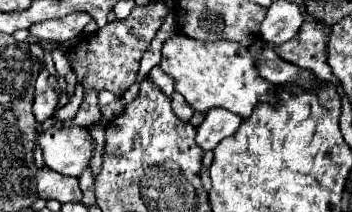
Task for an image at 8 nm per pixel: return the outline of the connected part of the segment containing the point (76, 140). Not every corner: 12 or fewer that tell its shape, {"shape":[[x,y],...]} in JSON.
{"shape":[[84,127],[36,135],[44,163],[80,177],[94,141]]}

